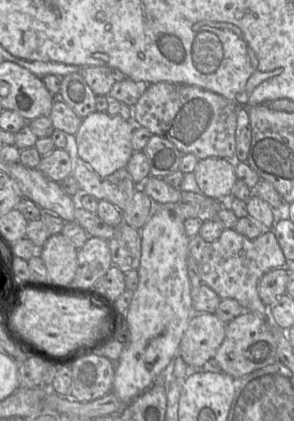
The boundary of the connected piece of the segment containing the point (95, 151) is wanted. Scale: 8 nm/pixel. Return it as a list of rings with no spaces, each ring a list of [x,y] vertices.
[[[93,112],[82,119],[78,131],[73,135],[77,156],[97,175],[105,177],[126,167],[134,153],[131,135],[136,124],[107,112]]]

